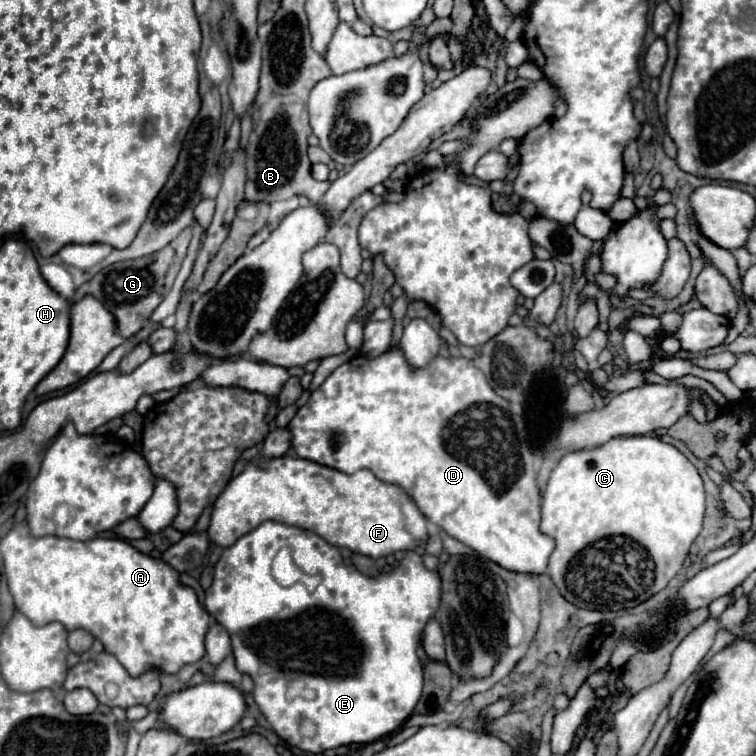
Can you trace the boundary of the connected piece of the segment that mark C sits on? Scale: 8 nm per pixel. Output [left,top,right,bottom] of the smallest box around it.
[539,435,705,611]

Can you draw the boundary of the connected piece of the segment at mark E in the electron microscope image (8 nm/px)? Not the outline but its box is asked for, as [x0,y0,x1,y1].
[205,521,441,753]

